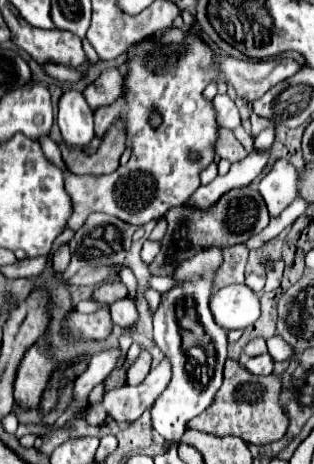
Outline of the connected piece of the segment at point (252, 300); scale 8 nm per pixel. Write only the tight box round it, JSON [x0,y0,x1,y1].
[209,284,259,330]

